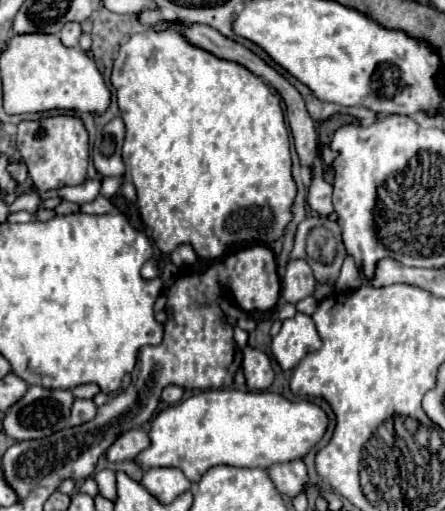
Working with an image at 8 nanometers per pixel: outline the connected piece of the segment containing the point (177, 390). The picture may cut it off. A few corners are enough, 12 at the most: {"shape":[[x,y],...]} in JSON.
{"shape":[[170,385],[162,391],[162,401],[172,405],[184,395],[182,387]]}

